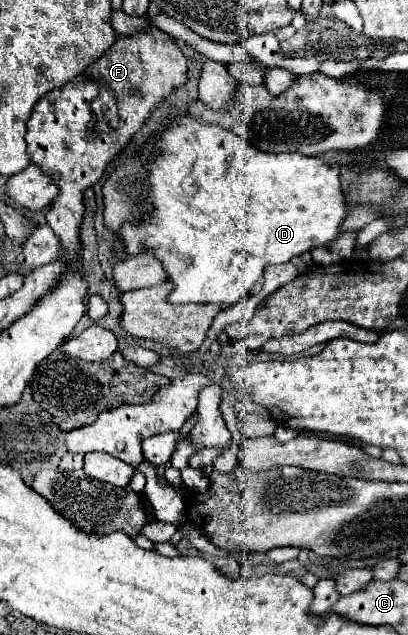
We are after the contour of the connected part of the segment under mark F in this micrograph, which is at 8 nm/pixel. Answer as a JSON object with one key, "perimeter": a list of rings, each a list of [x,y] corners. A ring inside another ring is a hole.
{"perimeter":[[[152,27],[146,33],[136,33],[132,37],[118,37],[114,47],[108,49],[108,53],[104,53],[104,57],[94,61],[84,73],[80,73],[76,79],[72,79],[64,87],[52,89],[50,93],[46,93],[36,103],[34,113],[28,119],[28,133],[26,133],[28,155],[30,155],[32,163],[36,163],[44,169],[44,173],[60,175],[60,179],[58,179],[60,195],[50,205],[50,211],[46,213],[46,221],[56,231],[62,245],[66,247],[66,253],[60,259],[66,261],[68,265],[72,263],[74,253],[80,245],[78,225],[82,223],[82,213],[84,213],[82,191],[92,187],[104,175],[108,163],[130,143],[134,133],[140,131],[144,121],[150,117],[152,109],[158,107],[166,97],[172,95],[172,91],[182,87],[186,81],[188,81],[188,63],[186,63],[186,57],[182,55],[180,47],[164,31]],[[78,113],[90,113],[90,117],[94,115],[94,119],[96,119],[94,131],[80,131],[80,129],[86,129],[86,125],[82,125],[82,123],[78,125]]]}

